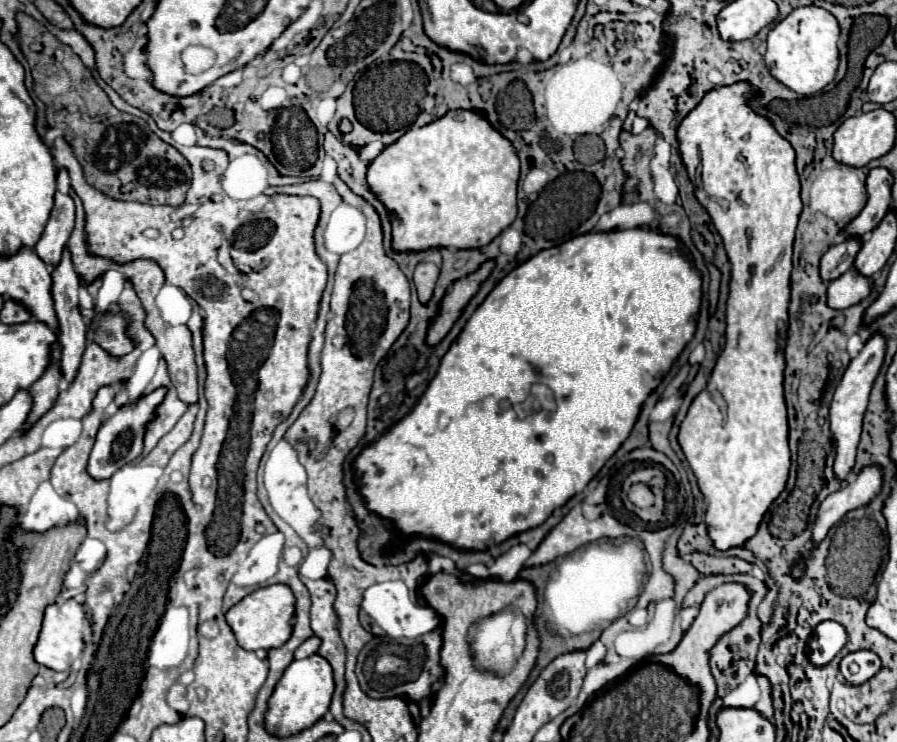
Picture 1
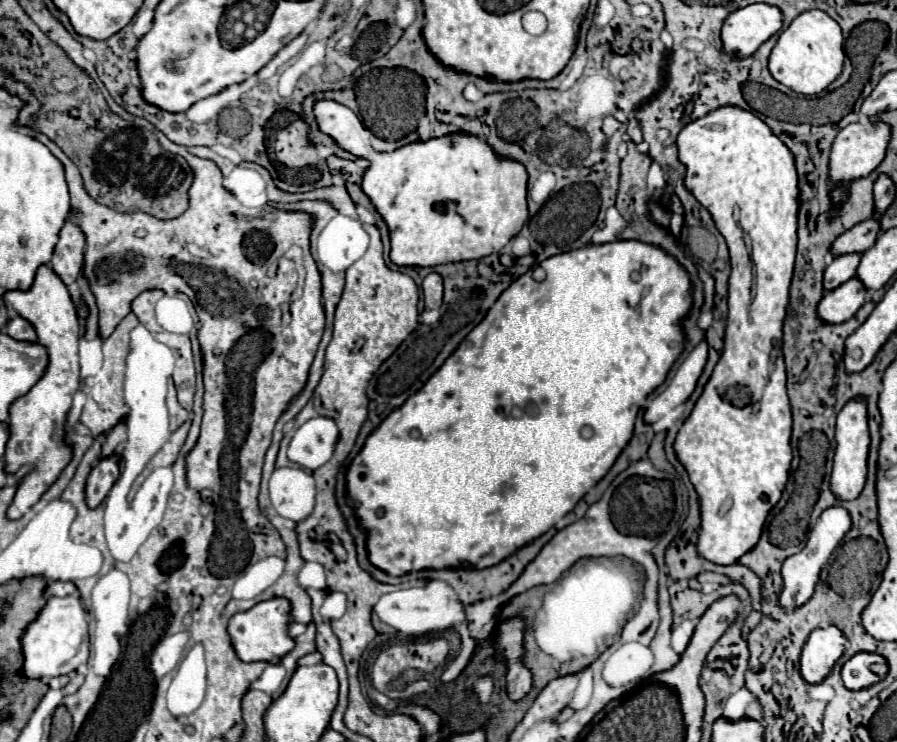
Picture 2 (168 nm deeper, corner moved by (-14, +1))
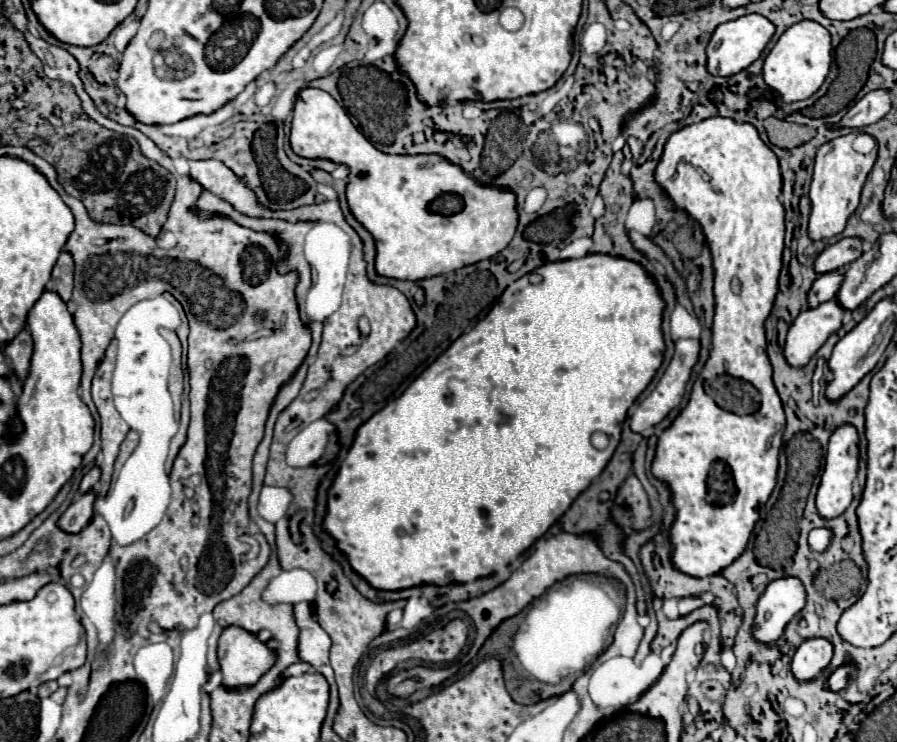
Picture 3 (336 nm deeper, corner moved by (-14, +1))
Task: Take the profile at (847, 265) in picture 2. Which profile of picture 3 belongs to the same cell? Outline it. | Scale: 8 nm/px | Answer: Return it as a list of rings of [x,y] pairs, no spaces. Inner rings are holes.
[[[832,271],[832,273],[828,273],[828,275],[820,275],[820,277],[814,281],[812,289],[808,291],[808,301],[806,301],[806,305],[808,305],[810,309],[814,309],[814,307],[818,307],[818,305],[822,305],[822,303],[826,303],[826,301],[830,301],[830,299],[834,299],[834,297],[836,297],[836,291],[838,291],[838,287],[840,287],[840,283],[842,283],[842,273],[840,273],[840,271]]]

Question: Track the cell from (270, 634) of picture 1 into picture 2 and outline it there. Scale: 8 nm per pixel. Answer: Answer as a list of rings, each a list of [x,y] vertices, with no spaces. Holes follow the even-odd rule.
[[[272,597],[268,601],[256,603],[252,609],[236,613],[230,619],[228,633],[232,637],[232,645],[242,661],[276,661],[294,649],[294,639],[288,633],[292,617],[292,603],[286,597]]]

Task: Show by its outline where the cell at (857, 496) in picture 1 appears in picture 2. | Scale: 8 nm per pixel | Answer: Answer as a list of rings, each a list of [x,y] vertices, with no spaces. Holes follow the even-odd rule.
[[[840,505],[828,507],[828,509],[822,513],[822,517],[818,519],[816,527],[814,527],[812,533],[810,533],[810,539],[808,539],[806,547],[804,547],[800,553],[788,557],[788,559],[784,561],[784,565],[782,565],[782,579],[784,579],[784,589],[782,589],[782,593],[780,593],[780,605],[782,605],[782,607],[794,609],[794,607],[804,605],[804,603],[812,597],[824,563],[830,559],[832,551],[834,551],[836,545],[842,541],[842,537],[848,533],[848,529],[850,529],[850,513],[848,513],[844,507],[840,507]]]

